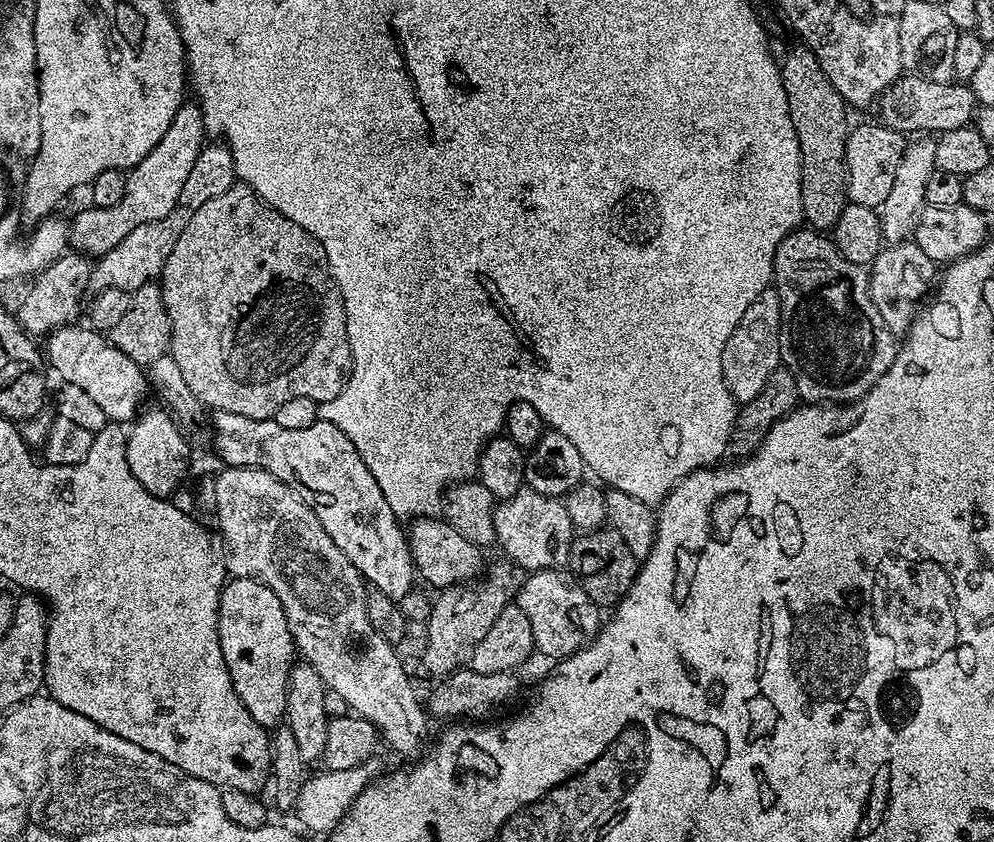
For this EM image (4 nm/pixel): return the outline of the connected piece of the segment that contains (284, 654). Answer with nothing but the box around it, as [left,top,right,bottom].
[218,578,297,729]

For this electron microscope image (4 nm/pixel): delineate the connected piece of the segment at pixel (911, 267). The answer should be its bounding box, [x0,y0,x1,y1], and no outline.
[867,242,937,337]

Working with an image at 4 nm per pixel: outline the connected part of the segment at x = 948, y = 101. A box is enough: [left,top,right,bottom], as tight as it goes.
[878,75,978,134]

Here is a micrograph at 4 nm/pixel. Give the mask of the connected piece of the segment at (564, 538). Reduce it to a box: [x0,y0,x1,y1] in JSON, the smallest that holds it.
[492,486,574,573]

